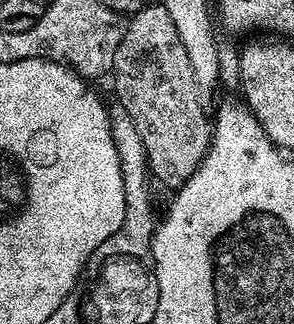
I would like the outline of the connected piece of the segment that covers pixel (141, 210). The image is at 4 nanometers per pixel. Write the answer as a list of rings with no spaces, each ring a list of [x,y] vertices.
[[[114,104],[111,111],[114,115],[112,120],[114,142],[118,145],[118,158],[121,159],[122,167],[122,181],[125,183],[126,189],[125,219],[116,233],[109,239],[105,239],[105,243],[101,243],[93,251],[90,264],[95,267],[102,265],[108,257],[146,258],[151,251],[151,236],[155,234],[155,226],[157,224],[156,217],[153,217],[151,199],[146,185],[146,181],[149,181],[149,170],[144,144],[141,143],[141,137],[136,127],[134,127],[128,112],[118,104]]]

